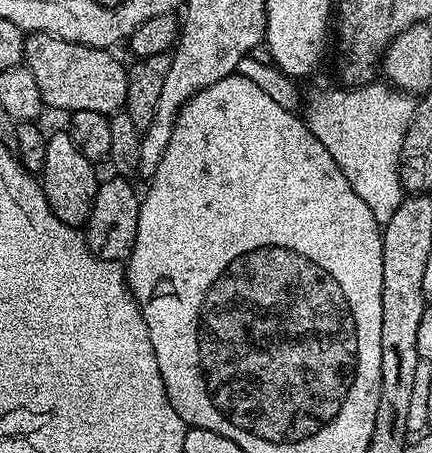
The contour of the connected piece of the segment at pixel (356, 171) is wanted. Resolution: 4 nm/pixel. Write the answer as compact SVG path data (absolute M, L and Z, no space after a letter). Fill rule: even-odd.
M375 82L364 84L358 88L326 89L318 92L308 103L306 122L308 128L322 142L334 163L349 181L354 193L366 202L380 224L388 223L398 205L404 198L404 190L400 184L400 155L405 144L406 133L415 111L415 98L409 92L398 91L388 85L376 88Z

